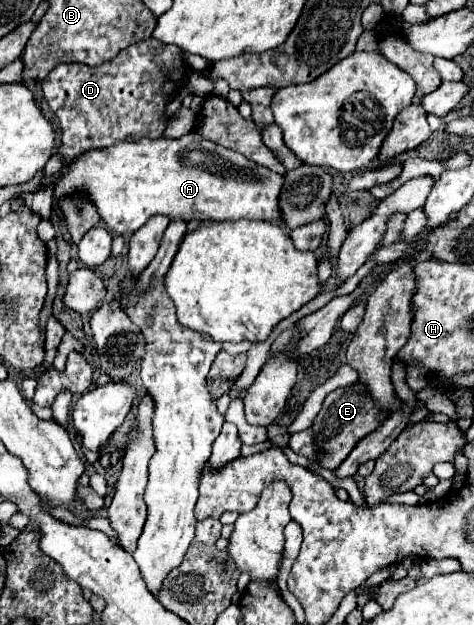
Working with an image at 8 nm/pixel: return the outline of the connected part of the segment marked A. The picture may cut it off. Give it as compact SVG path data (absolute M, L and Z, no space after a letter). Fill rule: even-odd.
M195 131L179 139L117 141L107 149L93 149L79 155L55 175L43 173L39 181L39 189L53 187L55 201L63 197L61 193L89 195L107 229L115 235L131 235L149 217L159 213L185 221L259 219L277 223L287 231L277 209L281 185L281 175L245 159L237 151L203 139ZM57 179L63 179L63 185L55 185Z

